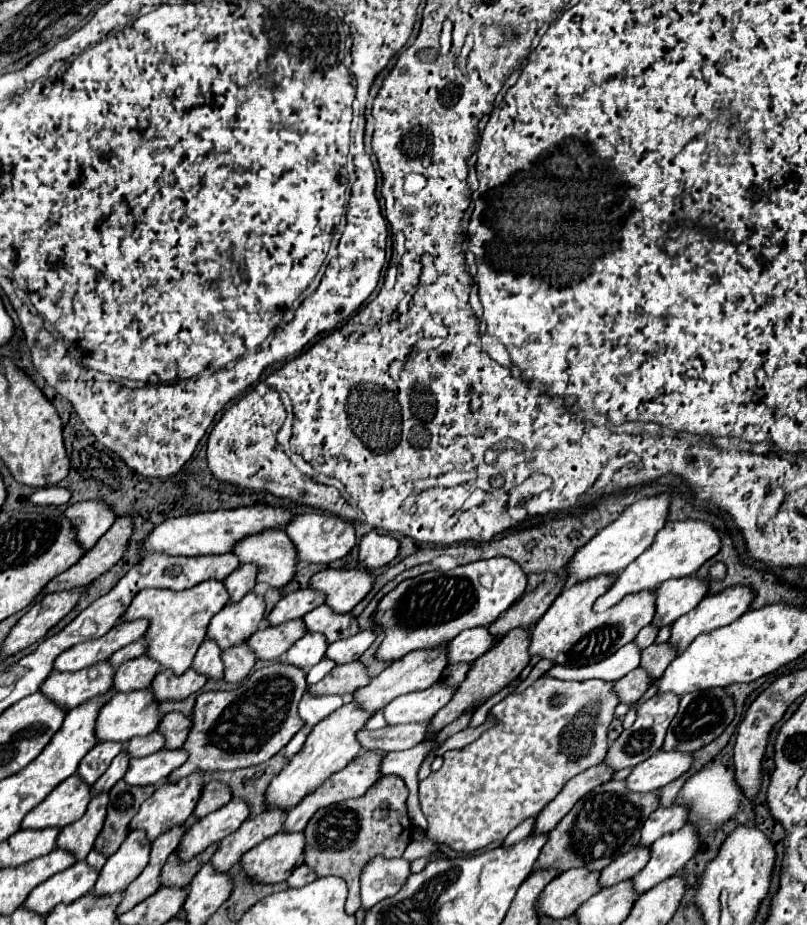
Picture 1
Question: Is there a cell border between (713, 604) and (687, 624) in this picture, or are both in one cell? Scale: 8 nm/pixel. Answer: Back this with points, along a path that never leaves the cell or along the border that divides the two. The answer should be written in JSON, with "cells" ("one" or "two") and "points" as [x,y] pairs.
{"cells":"one","points":[[703,618]]}

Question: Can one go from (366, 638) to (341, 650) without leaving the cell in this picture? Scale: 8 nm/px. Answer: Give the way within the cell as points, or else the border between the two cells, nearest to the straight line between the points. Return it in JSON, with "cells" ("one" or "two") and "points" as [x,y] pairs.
{"cells":"one","points":[[353,644]]}

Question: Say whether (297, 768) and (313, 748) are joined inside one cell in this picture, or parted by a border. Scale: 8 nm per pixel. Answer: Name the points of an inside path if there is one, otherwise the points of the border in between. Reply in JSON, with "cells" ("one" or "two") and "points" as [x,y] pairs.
{"cells":"one","points":[[307,761]]}

